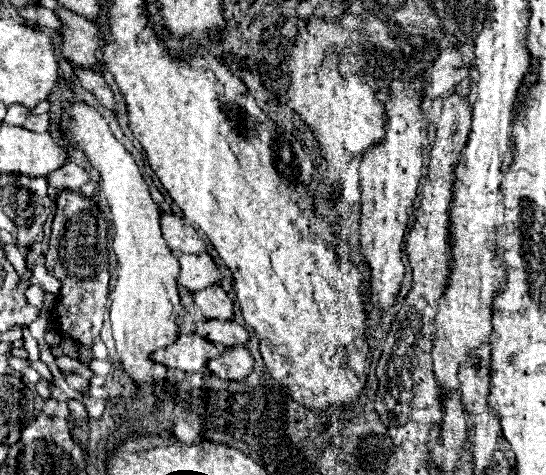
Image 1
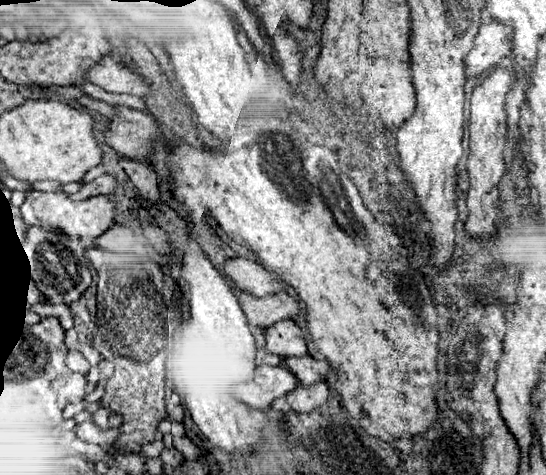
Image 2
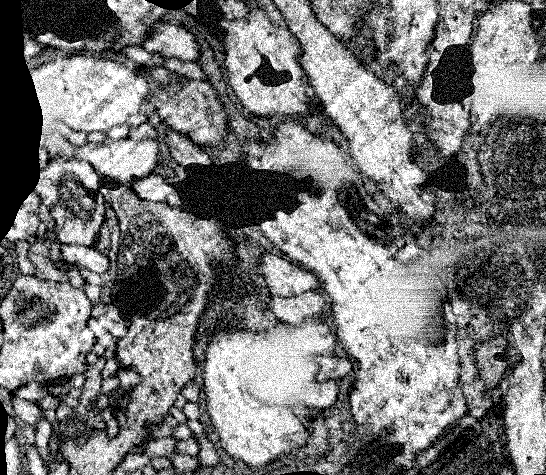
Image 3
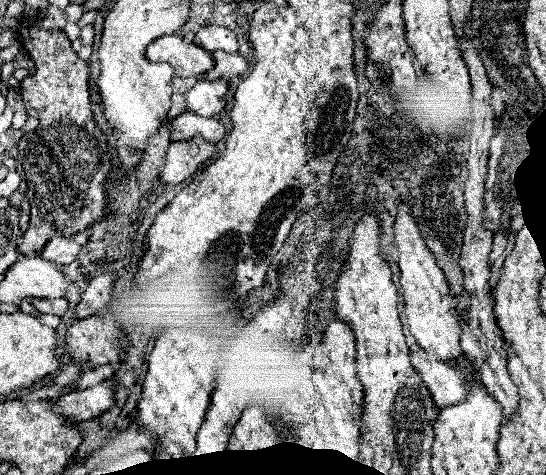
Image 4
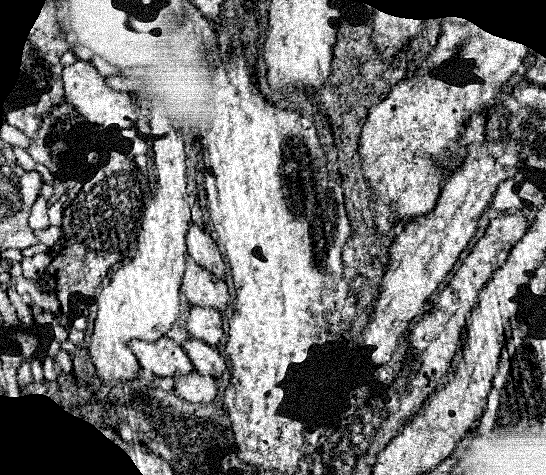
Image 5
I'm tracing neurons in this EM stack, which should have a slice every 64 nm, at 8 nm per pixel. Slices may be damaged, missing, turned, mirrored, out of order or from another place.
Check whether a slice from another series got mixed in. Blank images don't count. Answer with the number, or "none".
none

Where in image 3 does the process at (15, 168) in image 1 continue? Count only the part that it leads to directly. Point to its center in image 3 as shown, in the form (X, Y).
(126, 160)

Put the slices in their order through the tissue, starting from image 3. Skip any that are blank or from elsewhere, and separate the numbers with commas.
3, 4, 2, 5, 1

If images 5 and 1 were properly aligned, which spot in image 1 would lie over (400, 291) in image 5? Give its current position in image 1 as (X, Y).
(387, 201)

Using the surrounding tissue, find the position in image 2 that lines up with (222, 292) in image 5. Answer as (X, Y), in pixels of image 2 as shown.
(275, 297)

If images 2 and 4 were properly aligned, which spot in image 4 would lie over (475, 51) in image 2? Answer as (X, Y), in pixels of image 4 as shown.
(418, 369)

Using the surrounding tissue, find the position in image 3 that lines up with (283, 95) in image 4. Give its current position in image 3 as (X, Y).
(376, 327)

